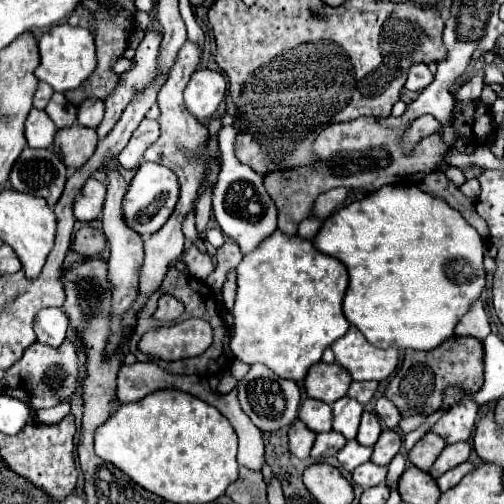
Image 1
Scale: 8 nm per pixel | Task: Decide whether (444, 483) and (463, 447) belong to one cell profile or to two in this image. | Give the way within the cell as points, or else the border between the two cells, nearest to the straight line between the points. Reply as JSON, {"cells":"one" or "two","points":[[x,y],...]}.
{"cells":"two","points":[[436,480],[440,478],[442,474],[445,474],[446,472],[452,470],[452,468],[455,468],[456,466],[462,464],[462,462],[468,461]]}

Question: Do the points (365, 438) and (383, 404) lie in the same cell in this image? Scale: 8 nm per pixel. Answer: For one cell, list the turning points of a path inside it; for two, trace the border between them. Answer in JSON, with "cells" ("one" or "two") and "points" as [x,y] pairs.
{"cells":"two","points":[[374,411],[379,416],[379,419],[381,419],[381,423],[384,428]]}

